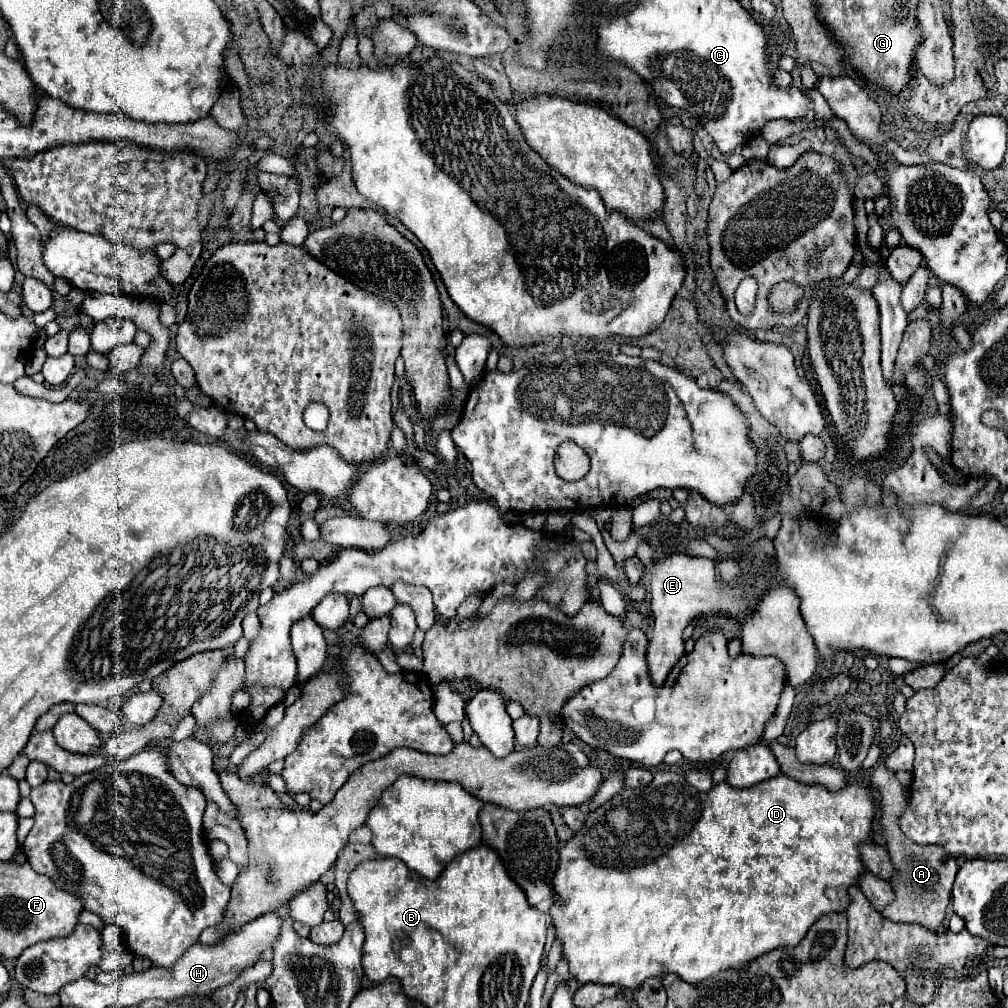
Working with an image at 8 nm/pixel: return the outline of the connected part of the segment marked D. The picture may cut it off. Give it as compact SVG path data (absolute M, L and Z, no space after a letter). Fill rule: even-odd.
M661 771L653 777L647 787L631 789L625 787L611 801L597 807L587 815L583 829L579 829L561 849L559 849L559 865L551 879L553 889L553 905L549 909L551 925L555 927L555 939L561 943L563 959L569 965L571 977L579 983L603 983L617 985L621 989L639 989L647 979L661 977L667 973L679 975L683 981L701 983L725 969L739 967L757 959L761 953L767 953L781 945L797 945L801 937L805 937L807 929L821 917L831 911L843 911L849 904L847 889L857 883L865 865L859 857L859 843L869 841L873 819L873 797L865 787L847 785L841 793L829 793L821 789L821 785L801 785L791 777L777 775L769 781L761 781L753 787L737 789L727 781L717 783L707 793L697 791L693 785L685 781L683 775L673 771ZM832 891L838 891L839 897L827 897Z

